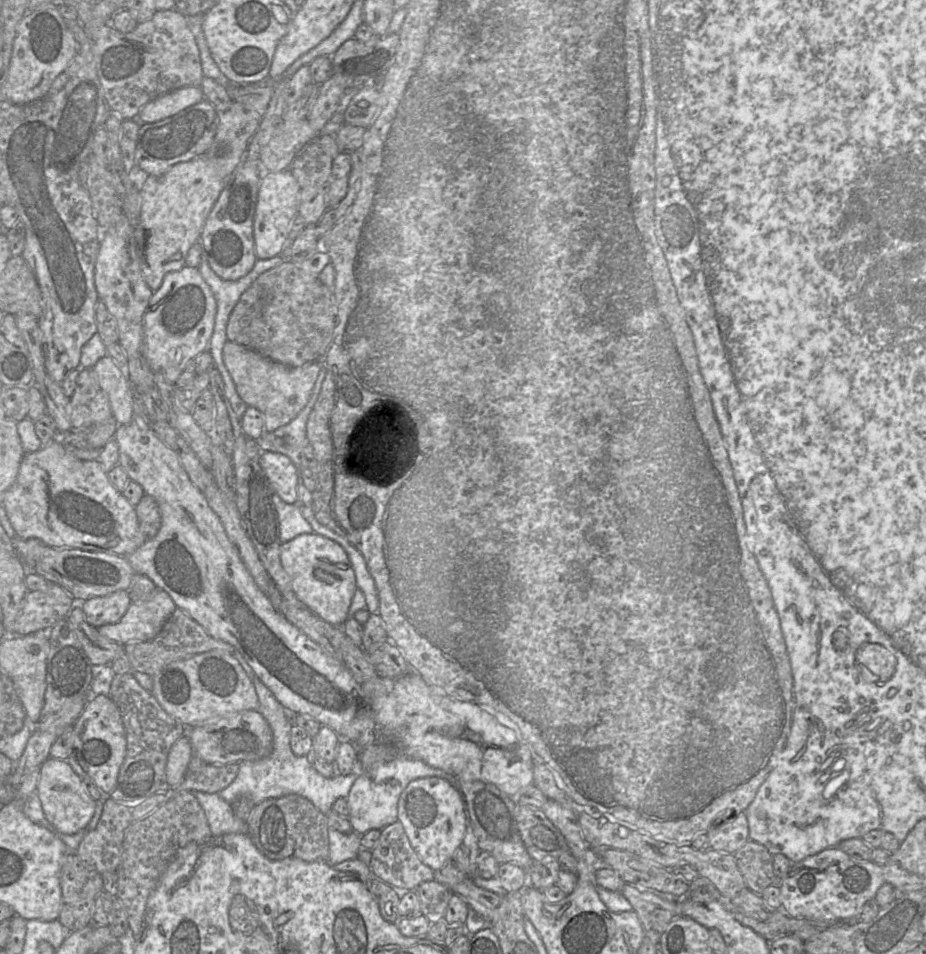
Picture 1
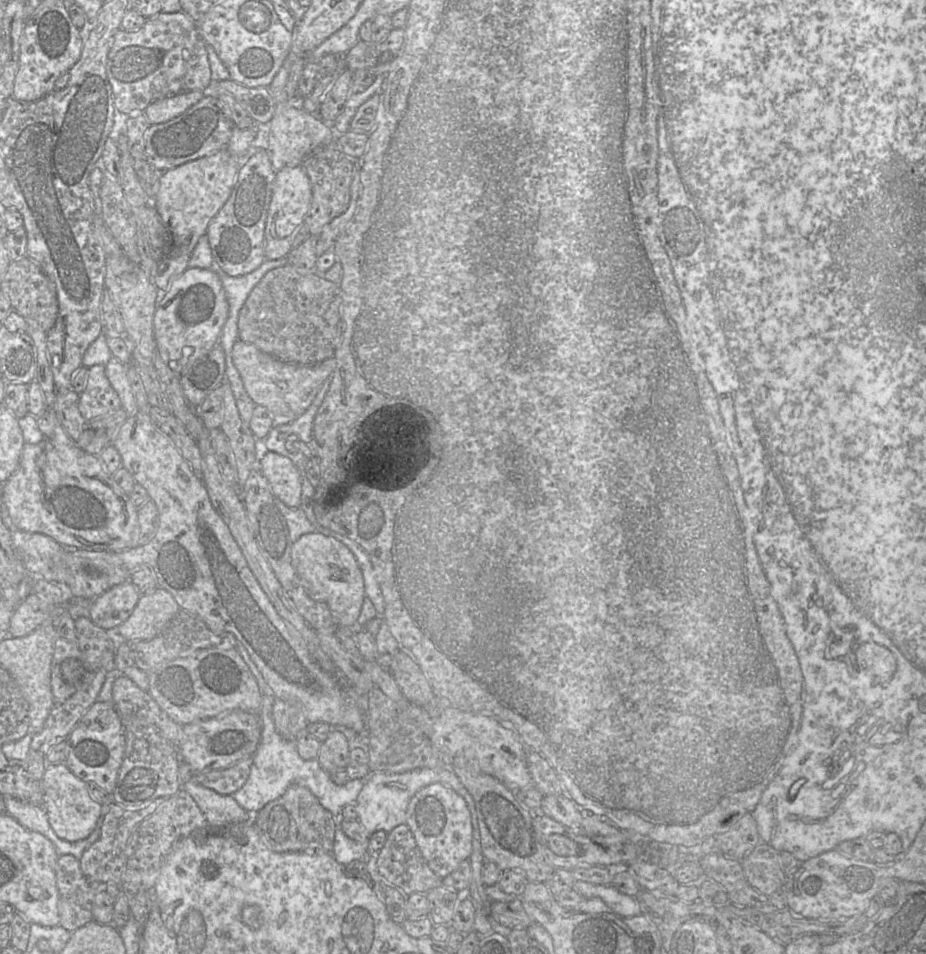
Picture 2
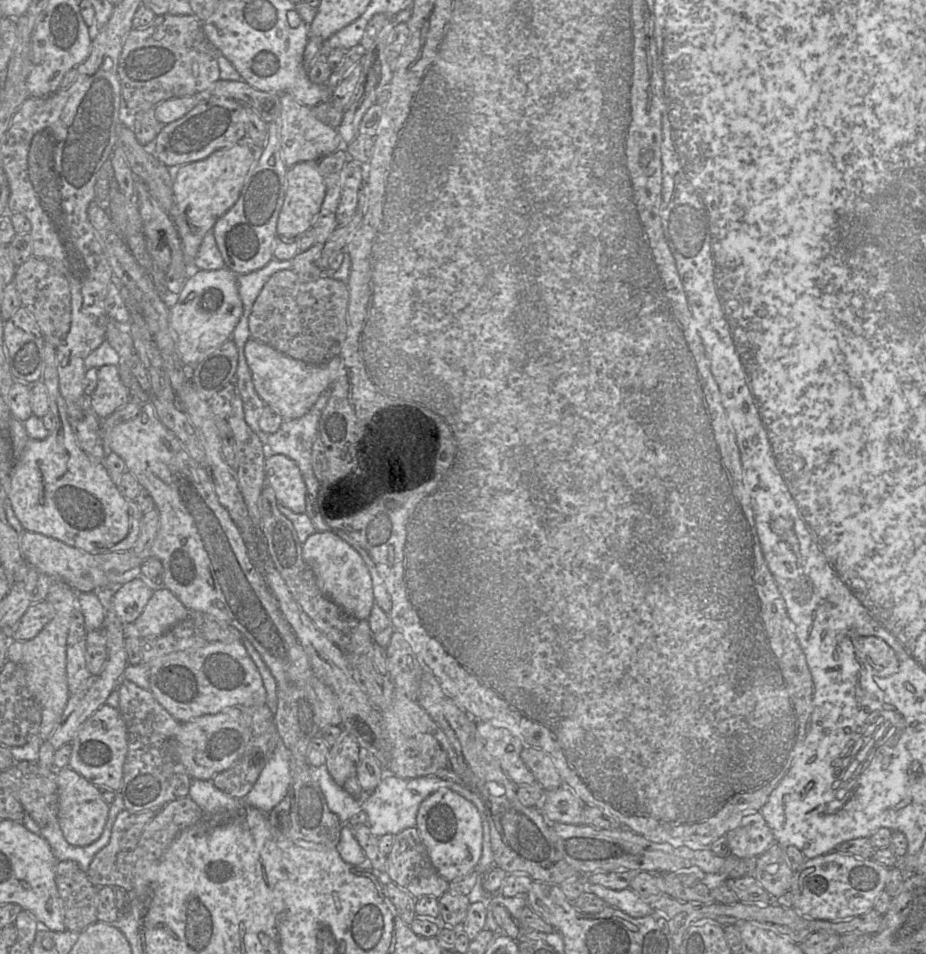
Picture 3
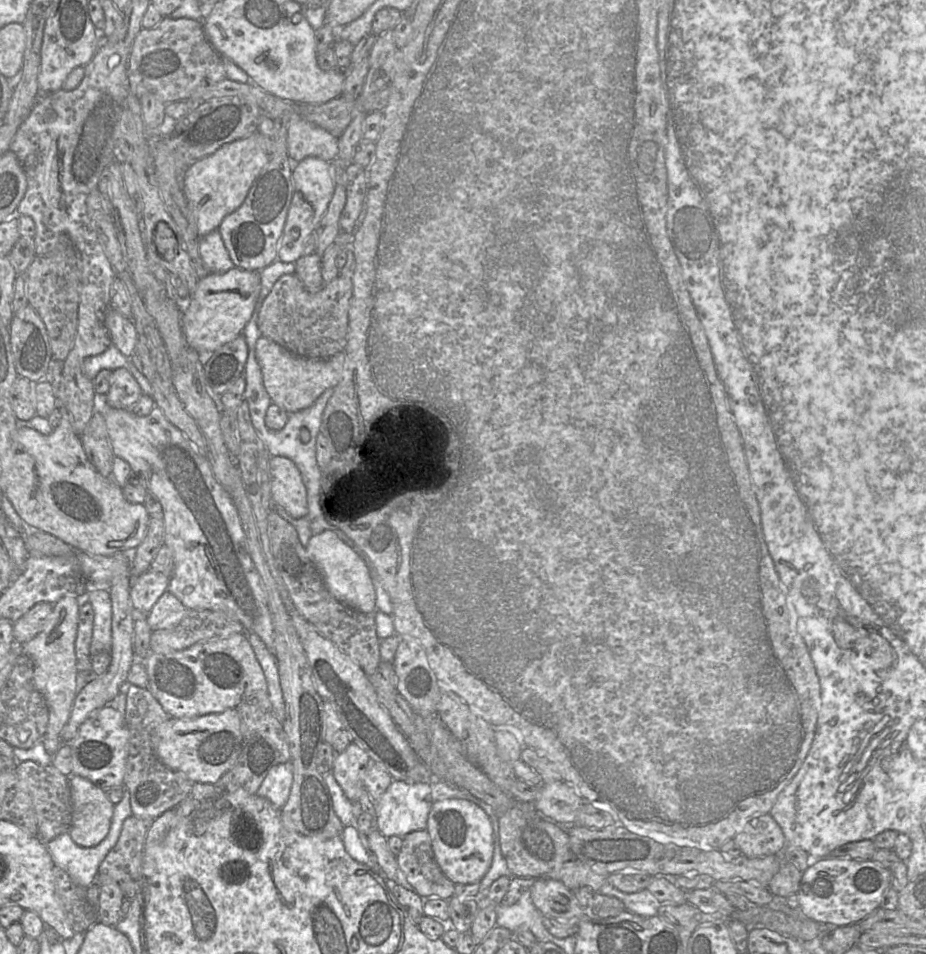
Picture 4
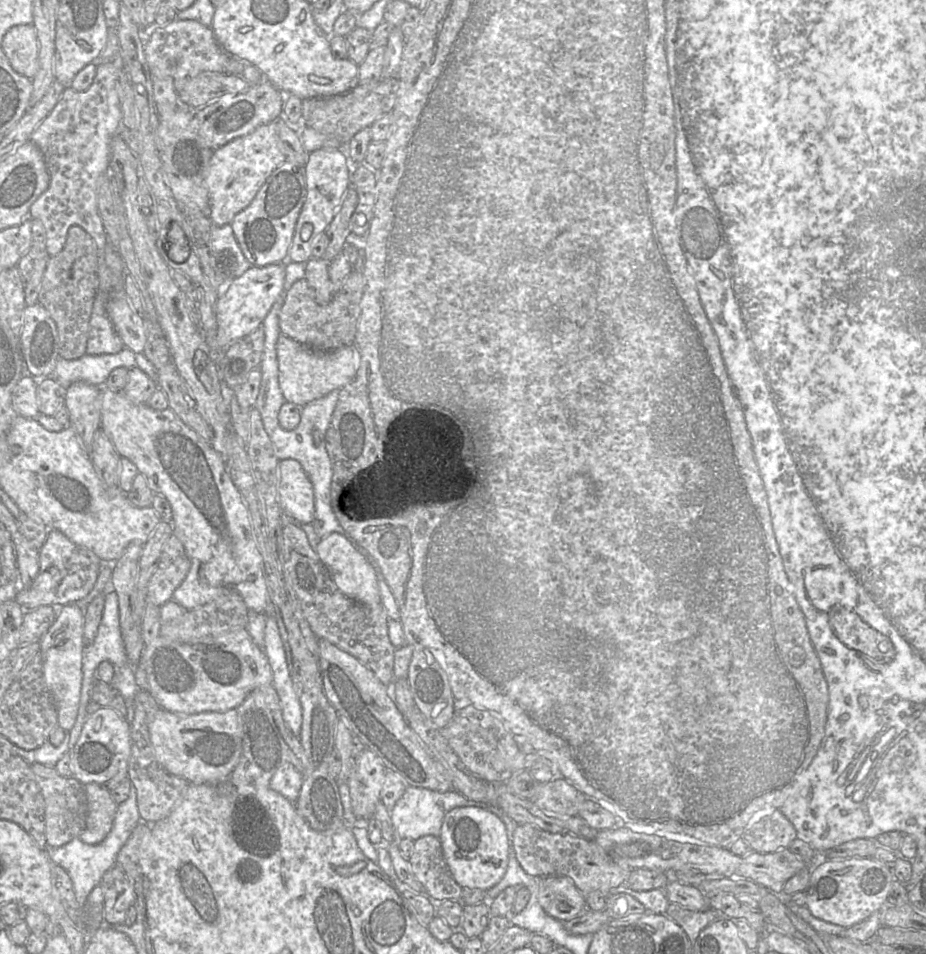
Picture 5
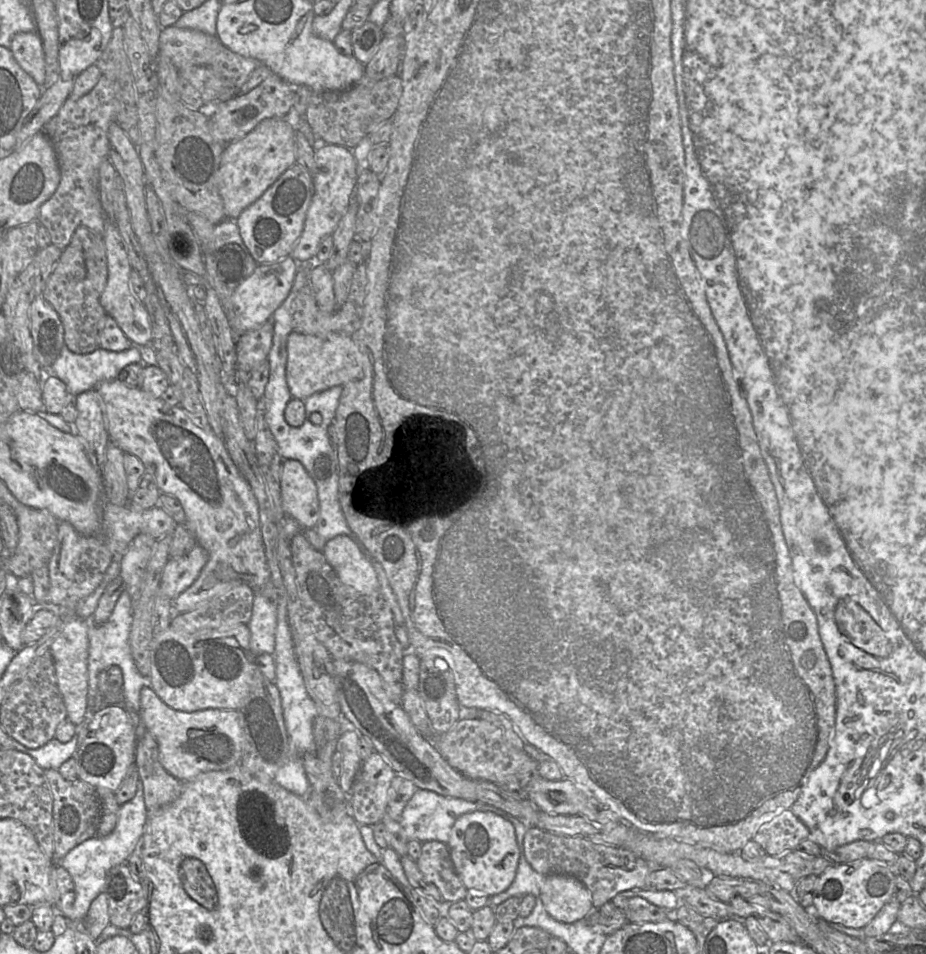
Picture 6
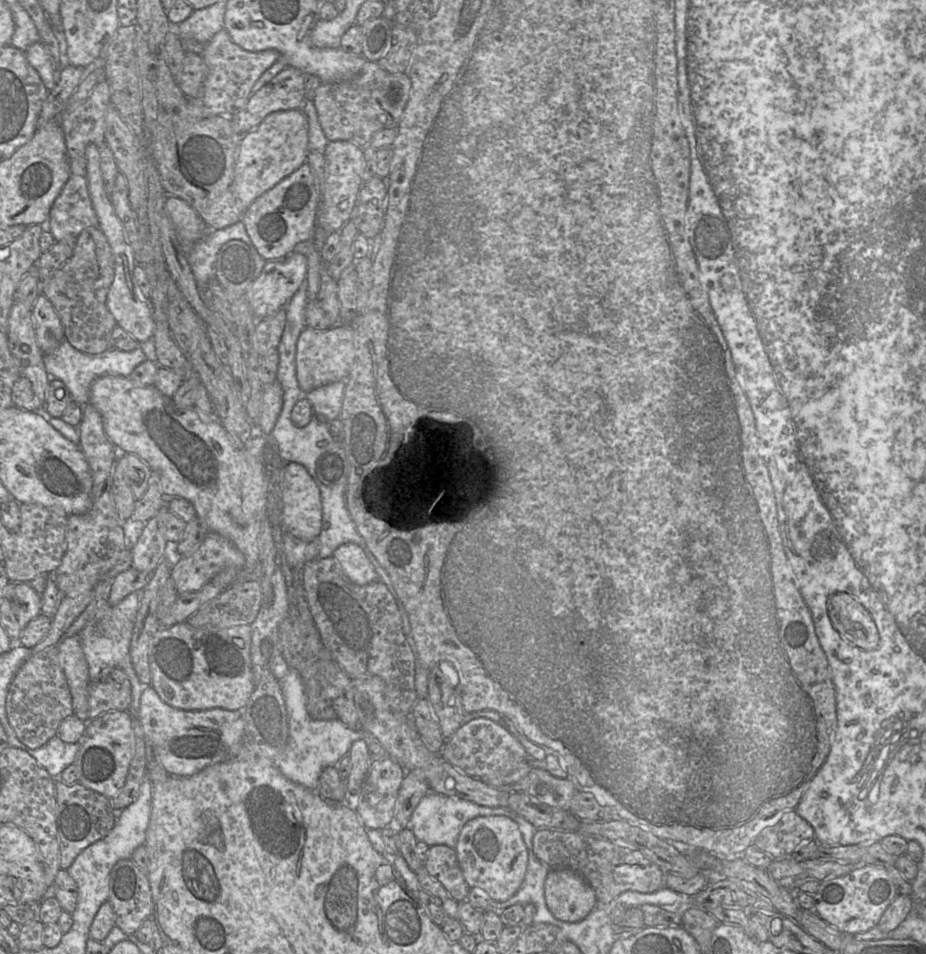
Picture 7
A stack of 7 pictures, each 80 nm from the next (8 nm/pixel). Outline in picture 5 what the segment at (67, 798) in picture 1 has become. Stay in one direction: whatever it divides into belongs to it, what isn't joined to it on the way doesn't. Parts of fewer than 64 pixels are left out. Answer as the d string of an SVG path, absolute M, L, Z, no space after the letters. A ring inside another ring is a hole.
M96 783L84 785L87 799L87 816L79 839L90 845L101 843L112 829L118 804L110 791Z

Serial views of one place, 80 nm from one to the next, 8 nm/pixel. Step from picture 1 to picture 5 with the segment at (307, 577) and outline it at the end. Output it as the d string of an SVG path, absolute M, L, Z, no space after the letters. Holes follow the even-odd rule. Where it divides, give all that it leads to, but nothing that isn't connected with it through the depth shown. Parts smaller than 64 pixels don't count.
M331 533L320 539L315 551L344 595L363 604L380 604L380 592L374 568L357 552L347 538L339 533Z

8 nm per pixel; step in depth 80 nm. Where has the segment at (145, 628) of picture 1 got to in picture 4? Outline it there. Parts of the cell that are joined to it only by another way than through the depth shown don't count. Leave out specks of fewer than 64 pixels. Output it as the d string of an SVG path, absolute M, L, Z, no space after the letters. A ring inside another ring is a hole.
M166 591L147 613L146 620L152 631L170 629L184 618L187 611L173 594Z

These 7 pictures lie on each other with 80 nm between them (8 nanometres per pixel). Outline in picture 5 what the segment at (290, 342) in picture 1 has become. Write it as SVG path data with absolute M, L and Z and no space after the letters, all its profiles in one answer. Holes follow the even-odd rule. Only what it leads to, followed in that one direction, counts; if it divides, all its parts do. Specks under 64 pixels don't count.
M351 272L341 289L334 293L331 301L320 305L314 300L312 289L305 279L298 280L285 291L285 300L279 313L281 334L298 343L320 352L329 352L354 344L360 301L364 290L362 272Z

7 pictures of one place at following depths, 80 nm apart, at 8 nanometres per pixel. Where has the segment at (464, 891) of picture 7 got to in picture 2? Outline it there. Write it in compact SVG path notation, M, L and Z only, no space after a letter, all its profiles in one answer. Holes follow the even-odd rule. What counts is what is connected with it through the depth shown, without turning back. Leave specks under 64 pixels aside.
M401 824L387 833L385 845L376 854L376 865L385 881L399 889L406 897L414 892L427 893L442 885L442 878L429 868L412 831L406 824Z

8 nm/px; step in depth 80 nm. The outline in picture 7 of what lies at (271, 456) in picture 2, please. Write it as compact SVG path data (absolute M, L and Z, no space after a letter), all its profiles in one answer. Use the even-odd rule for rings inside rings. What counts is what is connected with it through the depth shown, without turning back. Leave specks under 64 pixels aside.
M296 462L285 465L282 489L282 524L291 535L311 541L321 531L321 495L306 468Z

